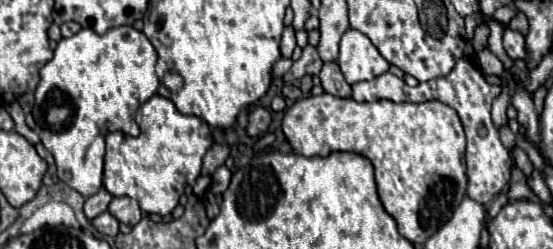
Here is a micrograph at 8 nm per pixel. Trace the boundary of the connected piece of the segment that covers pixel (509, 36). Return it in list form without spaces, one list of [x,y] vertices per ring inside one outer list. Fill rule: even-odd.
[[[507,29],[503,35],[503,47],[505,53],[511,59],[527,59],[527,47],[525,47],[525,37],[519,31]]]

